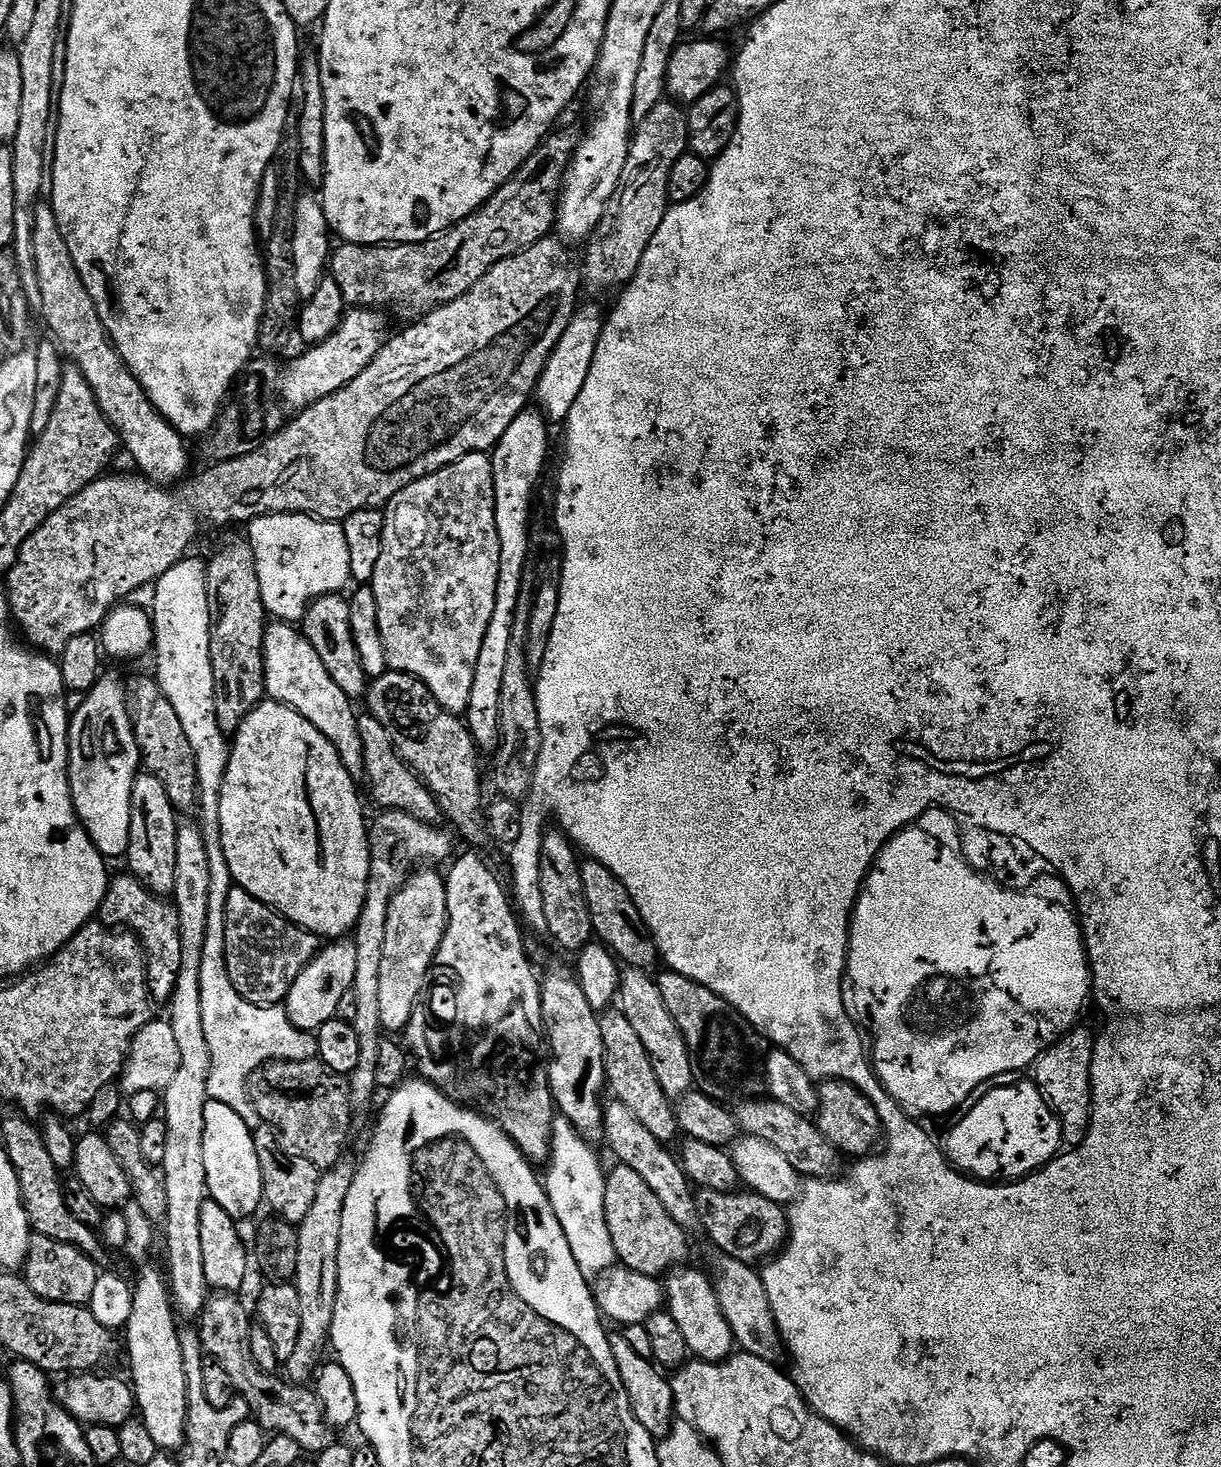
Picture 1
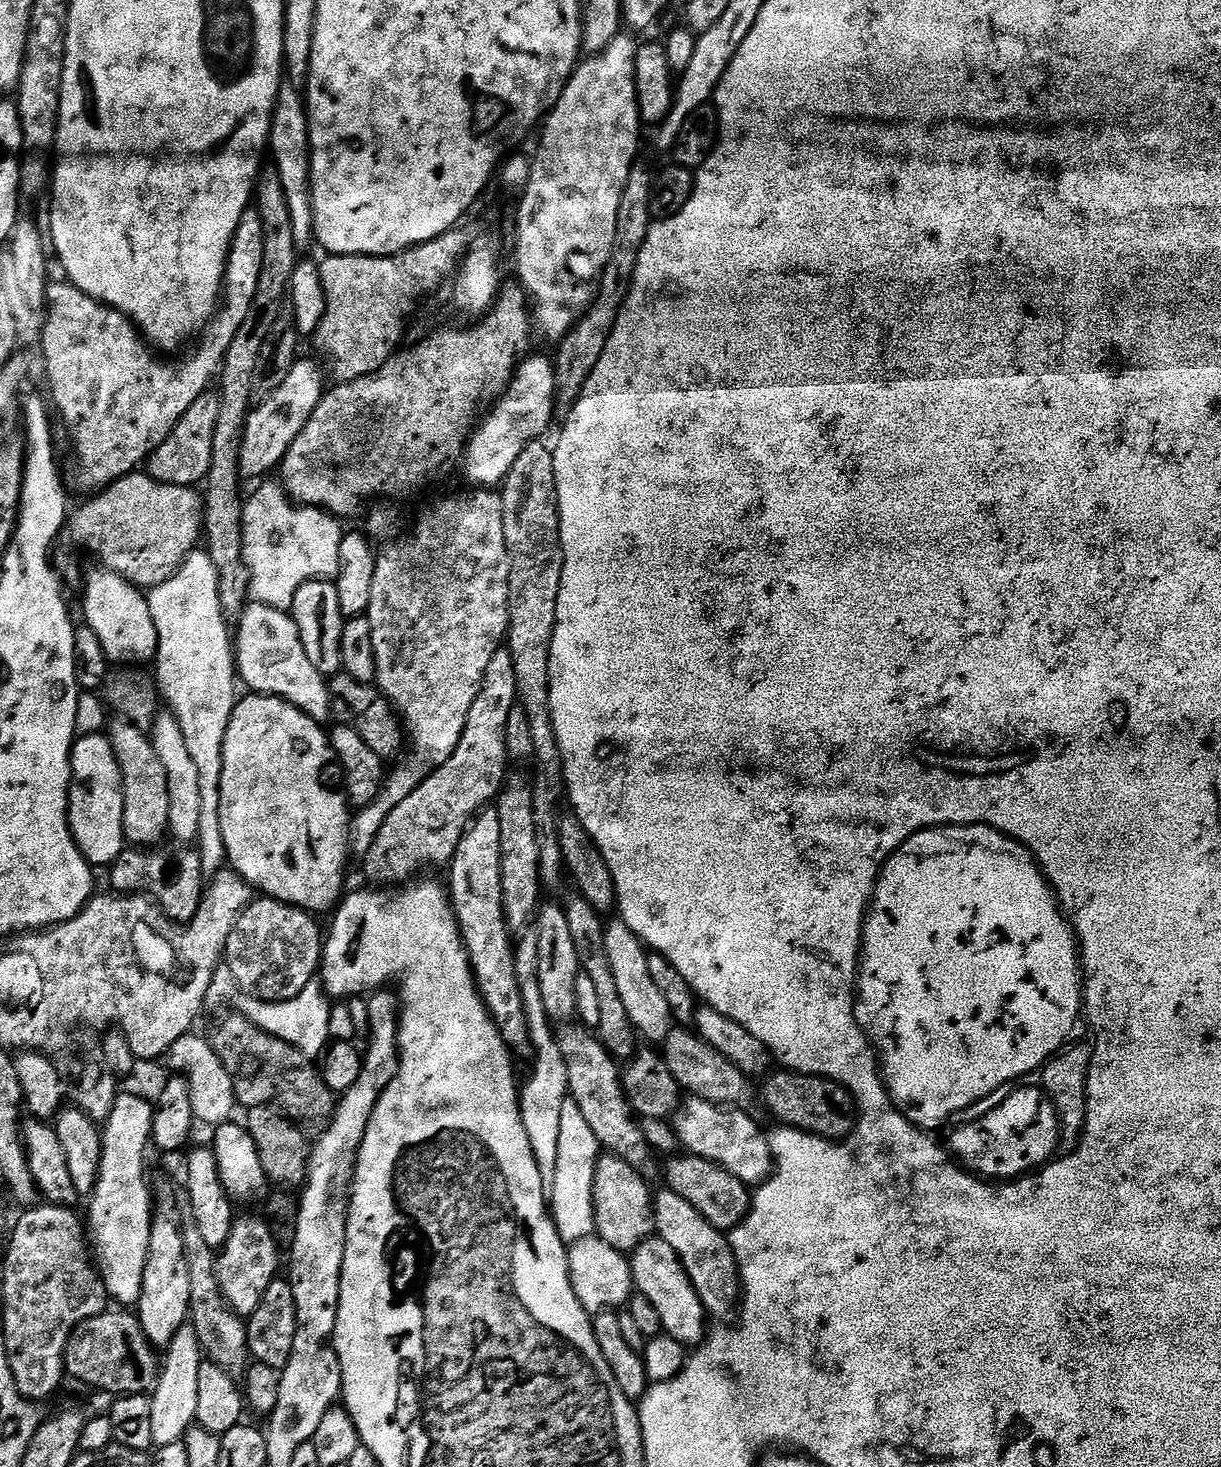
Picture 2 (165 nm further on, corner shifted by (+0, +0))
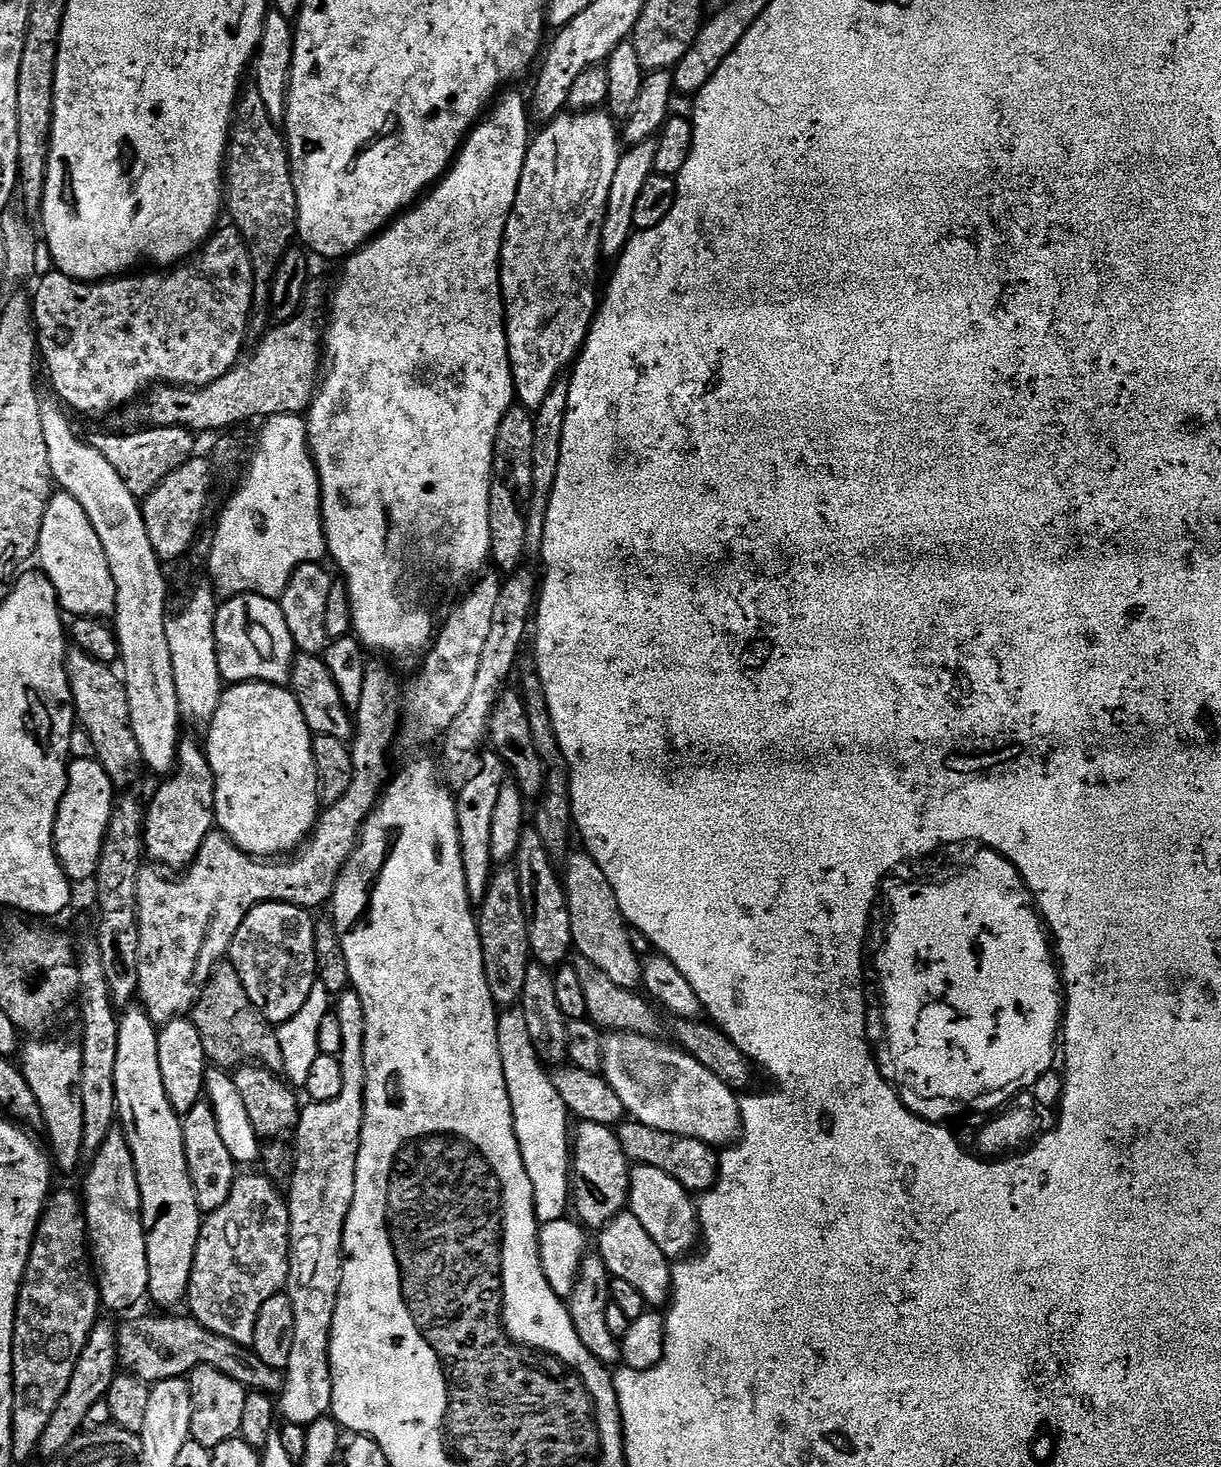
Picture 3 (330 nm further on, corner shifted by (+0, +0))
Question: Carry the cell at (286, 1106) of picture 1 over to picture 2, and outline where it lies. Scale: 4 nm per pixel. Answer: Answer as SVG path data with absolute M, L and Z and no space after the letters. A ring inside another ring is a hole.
M231 1015L217 1022L210 1043L222 1066L226 1066L226 1074L230 1074L237 1105L245 1109L275 1106L285 1116L305 1125L323 1125L331 1120L334 1093L326 1086L317 1065L293 1044L256 1028L254 1022L242 1015Z

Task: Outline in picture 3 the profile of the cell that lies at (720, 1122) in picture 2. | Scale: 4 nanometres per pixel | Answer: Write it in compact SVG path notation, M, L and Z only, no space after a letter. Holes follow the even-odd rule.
M608 1032L603 1037L602 1075L622 1100L627 1115L640 1124L654 1126L654 1130L694 1138L717 1150L735 1144L742 1131L742 1104L737 1093L718 1074L710 1074L702 1062L662 1041L633 1032Z

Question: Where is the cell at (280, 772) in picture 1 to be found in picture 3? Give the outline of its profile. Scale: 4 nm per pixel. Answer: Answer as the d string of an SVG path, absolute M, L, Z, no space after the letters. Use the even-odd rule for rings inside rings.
M249 682L225 687L218 710L212 721L207 725L206 731L208 731L208 740L206 739L208 761L216 779L216 828L228 835L243 852L257 858L280 858L293 850L299 849L300 845L311 836L313 828L316 827L322 805L320 802L320 779L316 773L316 763L312 753L312 737L314 734L302 718L302 710L298 706L296 696L287 687L279 684Z

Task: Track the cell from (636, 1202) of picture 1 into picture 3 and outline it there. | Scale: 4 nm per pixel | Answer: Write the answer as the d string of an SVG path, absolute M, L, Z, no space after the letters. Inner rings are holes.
M580 1122L574 1128L574 1143L571 1145L571 1203L576 1206L575 1219L585 1229L599 1230L620 1212L629 1207L628 1181L630 1179L630 1161L622 1150L619 1135L611 1127L595 1122Z

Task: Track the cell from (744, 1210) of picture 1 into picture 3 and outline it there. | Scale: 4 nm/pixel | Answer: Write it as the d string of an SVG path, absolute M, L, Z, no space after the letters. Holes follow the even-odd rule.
M634 1119L621 1123L618 1135L622 1142L622 1150L630 1162L649 1164L662 1170L662 1174L670 1174L687 1192L703 1194L710 1192L716 1185L716 1180L720 1176L720 1157L717 1149L711 1144L703 1144L694 1138L654 1130L654 1126L640 1124Z

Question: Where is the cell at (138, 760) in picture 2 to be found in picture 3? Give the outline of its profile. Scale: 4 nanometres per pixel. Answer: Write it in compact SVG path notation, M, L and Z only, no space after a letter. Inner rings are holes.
M73 647L68 653L68 681L72 691L72 705L76 708L76 719L79 727L85 728L90 734L96 759L117 789L131 789L128 787L139 778L140 772L145 771L145 767L138 750L138 738L134 738L130 702L126 698L123 679L115 667L98 662L81 648Z

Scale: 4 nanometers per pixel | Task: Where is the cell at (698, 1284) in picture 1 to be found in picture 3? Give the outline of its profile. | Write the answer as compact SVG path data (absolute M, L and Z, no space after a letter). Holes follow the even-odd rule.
M630 1210L620 1212L609 1224L599 1229L598 1236L598 1255L604 1260L609 1277L630 1282L630 1286L636 1287L638 1294L642 1294L649 1309L663 1309L672 1298L672 1264L669 1256L658 1250L658 1242L654 1242L654 1238L642 1230L642 1222L638 1222L636 1215Z

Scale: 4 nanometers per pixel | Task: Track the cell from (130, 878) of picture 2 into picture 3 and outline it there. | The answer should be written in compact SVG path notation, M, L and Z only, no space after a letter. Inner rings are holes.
M188 734L181 735L175 769L165 780L168 781L146 804L144 851L153 865L165 864L168 868L184 870L195 860L202 842L206 842L216 828L216 779L205 745Z

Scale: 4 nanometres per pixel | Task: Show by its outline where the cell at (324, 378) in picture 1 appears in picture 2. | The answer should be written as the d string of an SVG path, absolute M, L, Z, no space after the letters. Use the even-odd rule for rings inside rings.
M300 358L286 374L286 380L265 395L257 408L255 405L249 411L244 434L240 439L240 475L245 481L266 475L284 460L290 446L294 446L294 438L298 438L298 434L320 405L325 391L326 385L320 381L319 366Z

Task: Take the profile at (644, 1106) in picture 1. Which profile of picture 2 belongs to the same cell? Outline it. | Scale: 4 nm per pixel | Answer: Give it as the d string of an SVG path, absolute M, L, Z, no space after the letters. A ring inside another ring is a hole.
M572 894L569 900L563 901L566 922L570 925L570 934L574 938L574 946L578 950L580 967L583 975L594 982L598 993L598 1035L605 1048L612 1053L617 1061L624 1062L637 1051L638 1033L630 1022L630 1014L626 1014L626 1006L622 1003L622 997L618 994L618 985L614 982L614 974L610 966L610 958L606 958L604 949L604 930L606 927L601 913L586 898L579 894Z

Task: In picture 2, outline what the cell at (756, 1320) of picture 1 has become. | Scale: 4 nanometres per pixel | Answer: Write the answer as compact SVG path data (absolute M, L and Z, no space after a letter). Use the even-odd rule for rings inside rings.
M671 1190L657 1191L654 1196L654 1228L660 1239L674 1246L674 1254L682 1262L690 1282L694 1282L694 1290L698 1290L698 1298L702 1298L704 1310L709 1317L724 1322L728 1315L737 1311L742 1300L740 1287L740 1263L732 1249L731 1239L721 1229L706 1222L686 1198Z

